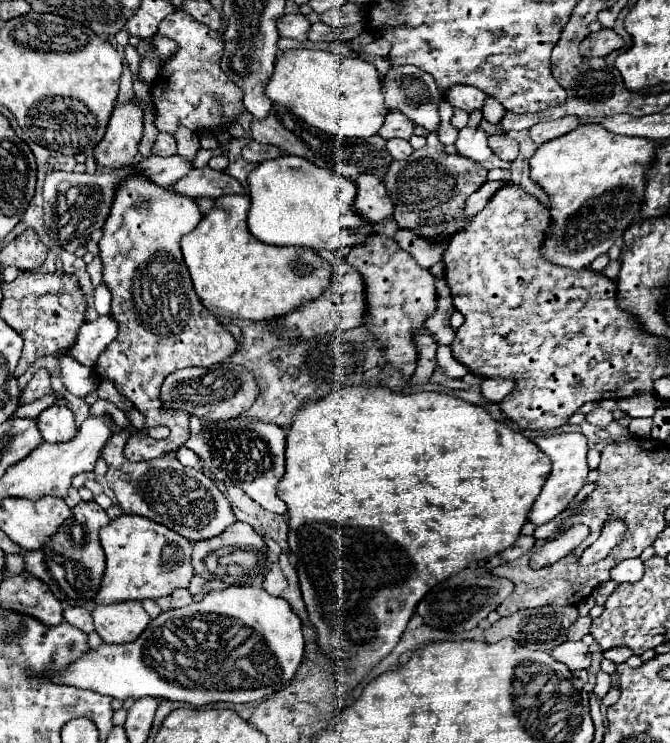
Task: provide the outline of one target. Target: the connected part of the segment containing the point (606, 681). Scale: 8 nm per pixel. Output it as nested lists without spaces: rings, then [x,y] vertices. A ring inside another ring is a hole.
[[[598,672],[598,676],[596,676],[596,688],[594,688],[594,694],[596,694],[598,698],[604,698],[608,690],[610,690],[610,676],[608,676],[606,672]]]

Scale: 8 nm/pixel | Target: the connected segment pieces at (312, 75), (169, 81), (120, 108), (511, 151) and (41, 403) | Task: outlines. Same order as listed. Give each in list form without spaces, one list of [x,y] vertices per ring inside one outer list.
[[[288,50],[276,58],[274,74],[266,86],[266,96],[286,106],[310,126],[344,136],[370,138],[378,134],[388,114],[378,70],[362,58],[342,58],[330,50]]]
[[[176,10],[168,18],[164,18],[158,26],[158,34],[174,40],[178,44],[178,50],[172,56],[162,58],[162,68],[152,82],[152,102],[154,102],[154,108],[156,108],[156,120],[154,120],[156,128],[160,132],[168,132],[172,136],[176,134],[178,124],[190,128],[192,132],[220,132],[220,130],[226,130],[232,122],[236,122],[236,118],[240,114],[246,112],[246,108],[242,104],[242,90],[220,70],[220,58],[224,54],[222,34],[218,34],[216,30],[208,28],[206,24],[194,20],[184,10]]]
[[[116,104],[102,142],[94,148],[96,164],[104,168],[122,168],[134,162],[142,138],[142,110],[134,104]]]
[[[490,136],[490,148],[500,160],[506,162],[512,162],[518,156],[518,142],[510,136]]]
[[[55,394],[45,395],[39,400],[36,400],[30,404],[21,405],[18,410],[11,416],[11,418],[21,417],[35,419],[42,411],[53,405],[55,400]]]

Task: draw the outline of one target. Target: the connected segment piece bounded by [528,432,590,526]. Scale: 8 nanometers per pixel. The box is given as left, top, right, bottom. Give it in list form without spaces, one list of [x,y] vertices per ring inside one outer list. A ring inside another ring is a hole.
[[[560,432],[560,434],[546,434],[546,436],[538,436],[534,440],[538,444],[538,448],[552,460],[552,472],[546,480],[546,484],[542,486],[540,496],[536,498],[528,520],[536,526],[550,522],[552,518],[556,518],[570,502],[572,498],[580,492],[580,488],[586,484],[586,476],[590,472],[588,464],[586,464],[586,454],[588,454],[588,444],[586,444],[586,436],[580,432]]]

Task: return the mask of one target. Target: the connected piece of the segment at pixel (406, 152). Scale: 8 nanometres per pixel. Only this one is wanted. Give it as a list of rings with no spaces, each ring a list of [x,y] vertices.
[[[400,138],[388,140],[386,146],[388,146],[388,150],[390,150],[390,154],[392,154],[394,160],[404,160],[404,158],[408,158],[408,156],[414,152],[414,148],[410,146],[410,142],[400,140]]]

